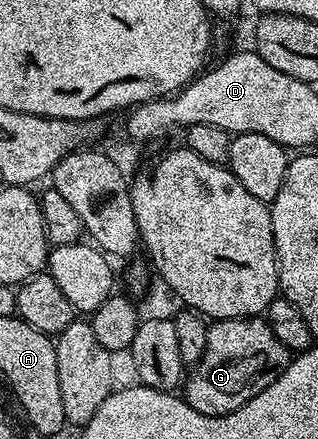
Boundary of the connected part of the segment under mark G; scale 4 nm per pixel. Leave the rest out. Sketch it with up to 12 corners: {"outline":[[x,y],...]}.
{"outline":[[267,319],[209,323],[182,395],[221,416],[262,394],[293,352]]}

